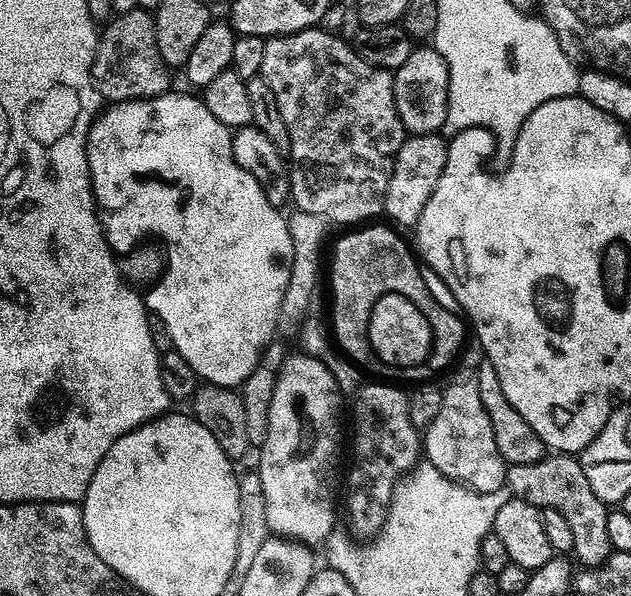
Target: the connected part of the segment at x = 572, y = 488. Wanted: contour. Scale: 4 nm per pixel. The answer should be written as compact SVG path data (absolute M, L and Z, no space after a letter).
M546 454L537 462L527 465L508 465L505 484L518 500L533 500L533 484L537 484L537 496L542 509L550 508L565 519L569 532L573 535L573 552L582 560L582 565L596 566L611 555L607 536L608 511L605 503L591 490L587 474L583 474L580 459L573 454Z

